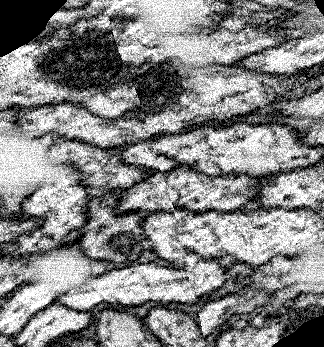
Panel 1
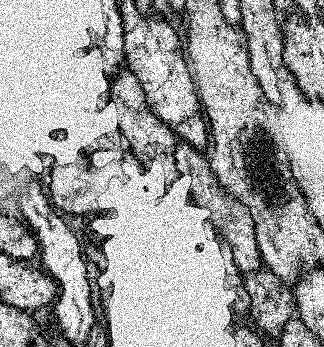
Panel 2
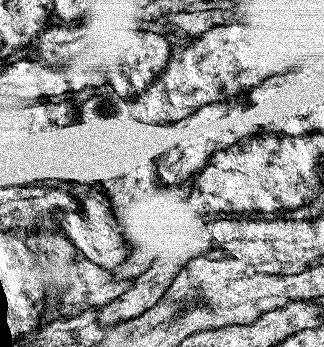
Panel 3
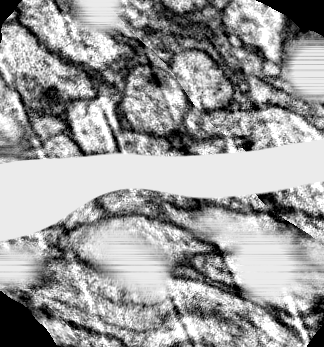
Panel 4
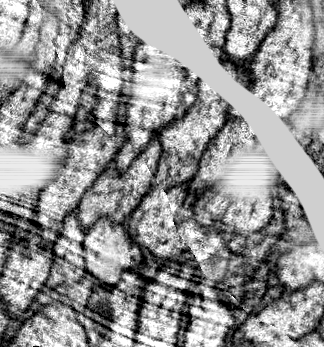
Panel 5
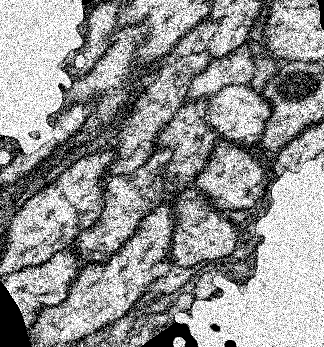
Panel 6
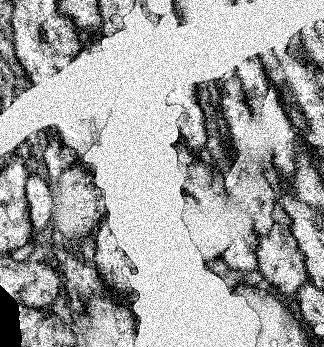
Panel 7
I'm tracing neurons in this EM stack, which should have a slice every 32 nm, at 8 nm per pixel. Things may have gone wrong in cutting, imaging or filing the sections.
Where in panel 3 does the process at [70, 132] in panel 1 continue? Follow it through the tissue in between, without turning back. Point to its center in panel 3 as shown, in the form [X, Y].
[148, 288]

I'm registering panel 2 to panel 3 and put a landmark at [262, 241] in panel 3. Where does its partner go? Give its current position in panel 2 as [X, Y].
[216, 65]

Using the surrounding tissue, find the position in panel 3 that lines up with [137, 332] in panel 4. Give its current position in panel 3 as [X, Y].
[212, 314]

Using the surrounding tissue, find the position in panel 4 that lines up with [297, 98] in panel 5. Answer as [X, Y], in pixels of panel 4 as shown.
[280, 114]

